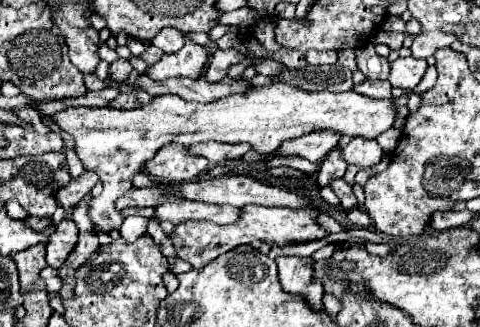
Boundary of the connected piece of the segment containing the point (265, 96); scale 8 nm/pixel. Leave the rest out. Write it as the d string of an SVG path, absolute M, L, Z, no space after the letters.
M273 83L267 87L253 87L247 91L247 95L229 95L227 99L219 99L215 103L191 103L183 101L177 95L159 95L155 97L149 105L141 105L131 111L119 111L111 107L69 107L63 109L55 115L49 115L51 121L59 125L61 133L69 133L75 139L75 153L81 159L83 167L87 171L93 171L99 175L103 183L103 191L99 197L91 201L91 219L95 219L95 227L99 231L111 231L119 229L123 217L117 215L115 201L125 195L129 189L133 189L133 177L137 173L145 171L145 163L169 141L175 141L179 145L195 145L201 141L223 141L223 143L251 143L251 147L257 153L271 155L281 141L301 137L311 131L335 131L341 135L349 137L365 137L365 139L375 139L383 131L387 131L395 123L395 109L391 99L371 99L365 95L359 95L355 91L345 91L345 93L331 93L331 91L321 91L321 93L309 93L303 89L295 89L287 83Z

